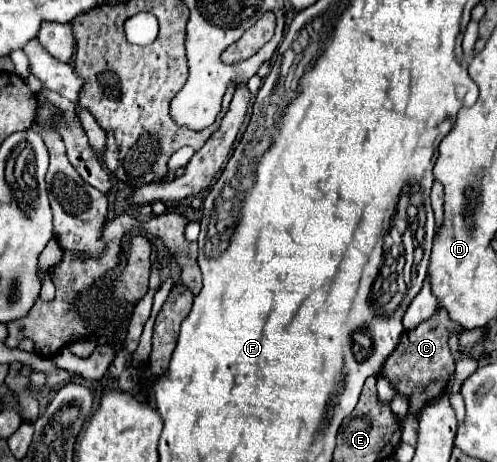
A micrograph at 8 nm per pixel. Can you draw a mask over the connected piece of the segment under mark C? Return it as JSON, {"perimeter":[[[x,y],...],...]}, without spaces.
{"perimeter":[[[437,308],[437,312],[421,322],[417,328],[407,330],[401,334],[401,340],[397,348],[391,352],[391,356],[385,360],[381,372],[377,376],[383,376],[391,382],[391,386],[407,398],[409,402],[409,414],[399,422],[401,426],[401,440],[409,446],[415,446],[417,442],[417,422],[419,422],[419,412],[423,410],[425,404],[431,400],[439,398],[449,382],[449,378],[455,372],[455,354],[449,348],[449,336],[451,334],[461,334],[461,324],[453,322],[449,314],[443,308]]]}

